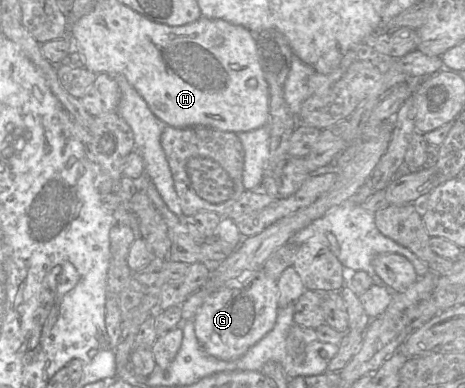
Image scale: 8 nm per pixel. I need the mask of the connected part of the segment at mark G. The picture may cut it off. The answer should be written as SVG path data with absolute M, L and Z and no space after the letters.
M263 268L245 274L233 287L210 295L194 319L196 337L210 356L230 361L239 358L261 340L276 323L279 289Z

